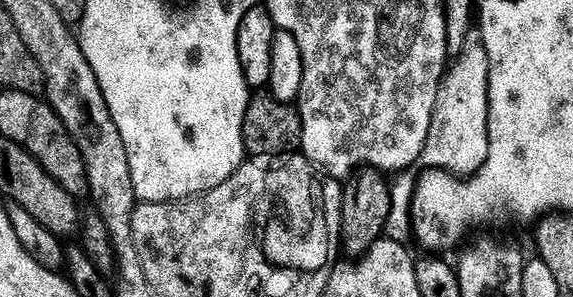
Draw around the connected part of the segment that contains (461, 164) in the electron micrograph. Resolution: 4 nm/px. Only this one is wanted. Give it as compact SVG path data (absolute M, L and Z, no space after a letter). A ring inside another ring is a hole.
M470 45L453 60L452 66L443 74L438 96L428 129L426 144L422 149L421 162L431 163L439 172L455 177L469 177L478 172L488 157L488 121L490 120L490 63L479 46Z

